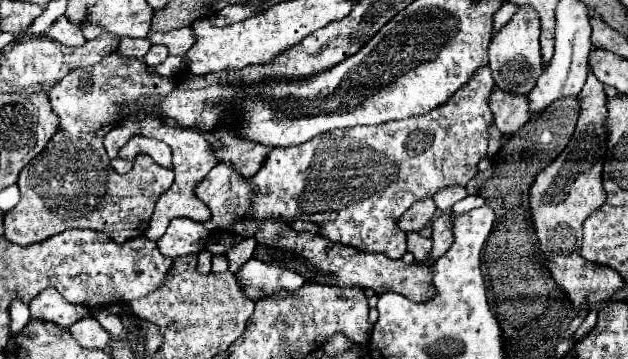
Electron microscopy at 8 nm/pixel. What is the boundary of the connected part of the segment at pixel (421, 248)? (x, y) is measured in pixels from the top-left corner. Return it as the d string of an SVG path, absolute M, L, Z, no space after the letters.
M408 233L408 251L416 257L416 261L426 263L432 253L432 239L422 237L420 233Z

